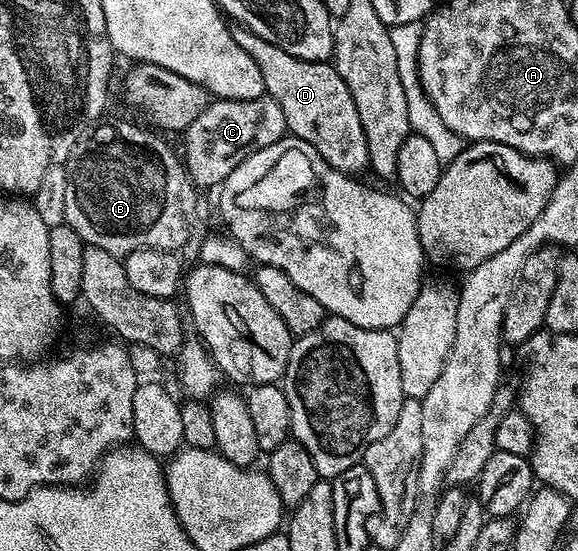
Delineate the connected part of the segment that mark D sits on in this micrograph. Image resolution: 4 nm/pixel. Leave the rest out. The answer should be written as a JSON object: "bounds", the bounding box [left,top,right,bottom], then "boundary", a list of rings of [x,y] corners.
{"bounds":[232,24,369,176],"boundary":[[[237,24],[232,27],[233,39],[255,65],[263,76],[265,94],[283,108],[283,120],[286,131],[299,140],[307,140],[323,160],[340,174],[361,176],[369,170],[367,140],[363,136],[363,124],[359,124],[359,112],[355,112],[355,100],[347,92],[343,76],[339,76],[336,66],[329,62],[308,62],[283,52],[271,40],[255,36],[255,32]]]}

